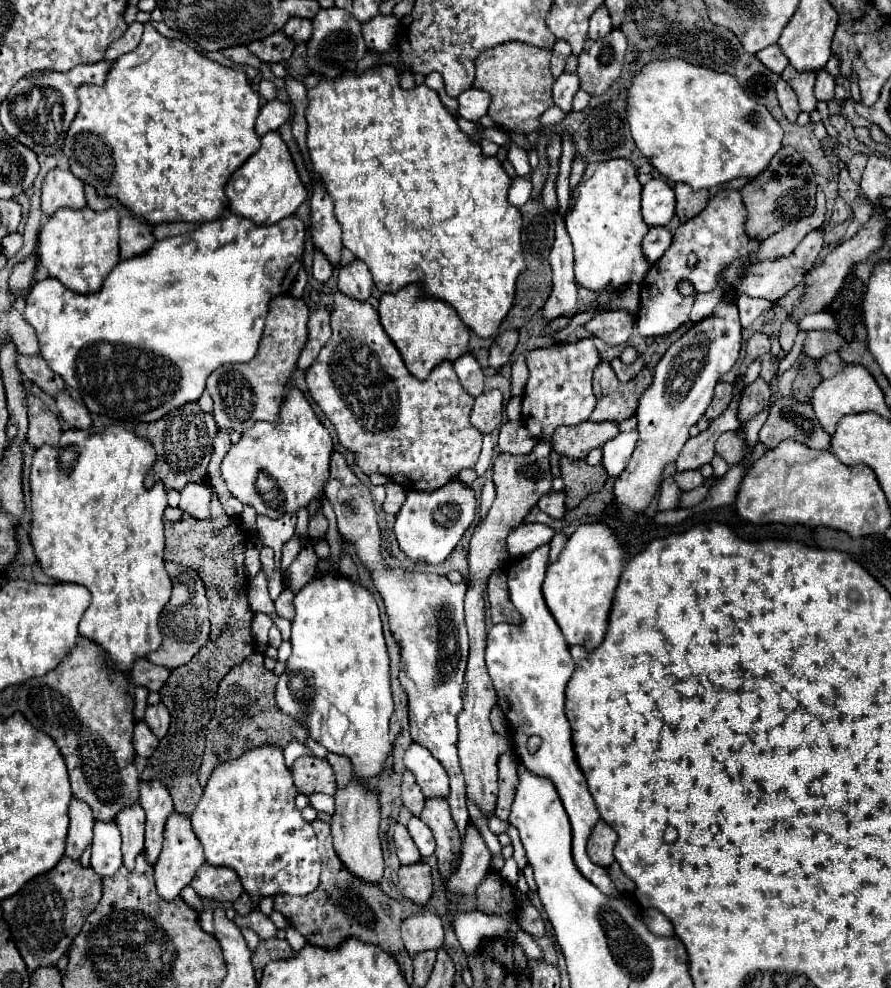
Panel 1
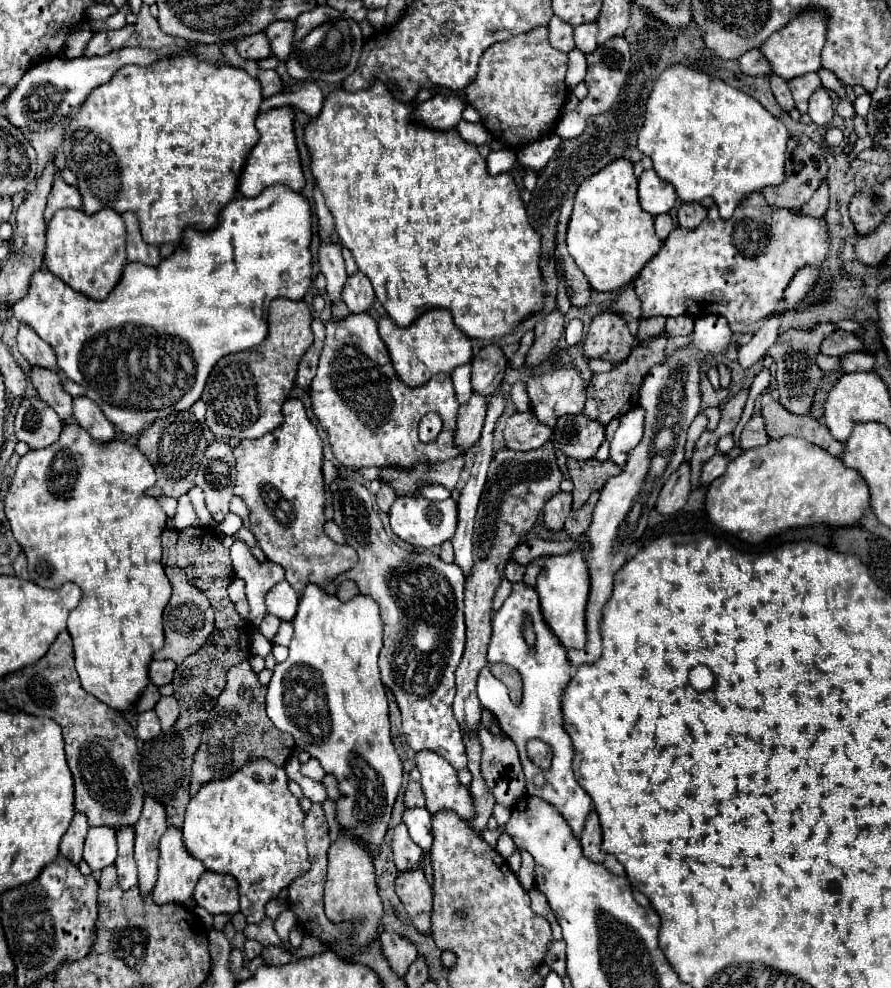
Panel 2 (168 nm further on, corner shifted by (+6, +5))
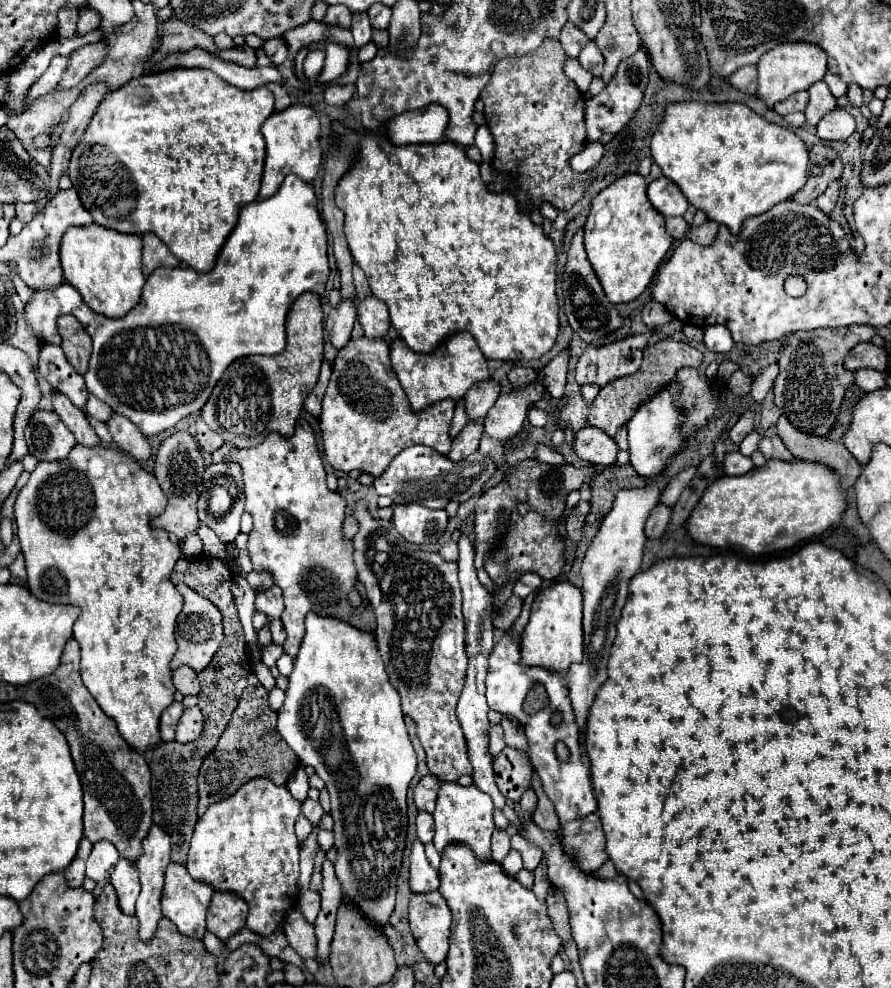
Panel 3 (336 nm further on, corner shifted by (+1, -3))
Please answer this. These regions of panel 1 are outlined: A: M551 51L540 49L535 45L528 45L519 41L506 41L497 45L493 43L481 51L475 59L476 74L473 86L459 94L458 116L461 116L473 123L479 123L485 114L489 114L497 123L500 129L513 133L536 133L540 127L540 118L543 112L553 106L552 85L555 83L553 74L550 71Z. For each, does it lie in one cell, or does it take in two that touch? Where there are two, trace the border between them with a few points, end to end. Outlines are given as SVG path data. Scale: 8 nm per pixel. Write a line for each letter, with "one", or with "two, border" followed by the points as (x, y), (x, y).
A: two, border (473, 86), (483, 88), (490, 95), (488, 113)

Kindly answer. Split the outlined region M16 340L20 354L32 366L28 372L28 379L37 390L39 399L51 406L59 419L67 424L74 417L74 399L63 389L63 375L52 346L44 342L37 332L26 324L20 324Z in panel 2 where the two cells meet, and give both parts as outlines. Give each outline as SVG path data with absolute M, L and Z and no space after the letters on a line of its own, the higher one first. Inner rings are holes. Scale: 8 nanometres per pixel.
M20 324L18 336L16 338L18 350L32 367L41 367L46 370L60 372L57 364L57 355L52 346L44 342L37 332L29 328L26 324Z
M31 367L28 372L28 379L37 390L39 399L51 406L59 419L67 424L74 417L74 399L63 389L62 377L61 372L41 367Z

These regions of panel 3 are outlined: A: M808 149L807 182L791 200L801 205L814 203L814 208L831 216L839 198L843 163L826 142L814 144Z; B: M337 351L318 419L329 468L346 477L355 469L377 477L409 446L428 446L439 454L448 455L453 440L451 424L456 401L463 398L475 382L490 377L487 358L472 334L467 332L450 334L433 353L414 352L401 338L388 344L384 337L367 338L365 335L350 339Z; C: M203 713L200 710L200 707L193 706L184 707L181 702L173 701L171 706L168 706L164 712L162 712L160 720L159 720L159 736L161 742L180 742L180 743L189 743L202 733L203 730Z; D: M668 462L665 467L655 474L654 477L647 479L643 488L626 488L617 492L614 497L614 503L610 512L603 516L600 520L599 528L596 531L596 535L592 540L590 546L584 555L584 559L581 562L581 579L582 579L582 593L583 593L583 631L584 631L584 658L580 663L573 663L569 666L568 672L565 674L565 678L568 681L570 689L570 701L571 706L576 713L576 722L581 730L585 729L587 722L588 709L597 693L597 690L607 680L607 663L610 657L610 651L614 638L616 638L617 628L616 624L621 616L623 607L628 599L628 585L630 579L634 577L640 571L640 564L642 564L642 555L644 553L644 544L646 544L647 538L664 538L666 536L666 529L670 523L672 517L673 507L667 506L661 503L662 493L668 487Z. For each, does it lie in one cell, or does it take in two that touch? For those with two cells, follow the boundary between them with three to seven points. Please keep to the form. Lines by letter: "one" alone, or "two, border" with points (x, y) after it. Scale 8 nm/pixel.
A: two, border (838, 180), (834, 180), (814, 202)
B: two, border (389, 344), (390, 365), (413, 409), (421, 409), (444, 398), (455, 401)
C: two, border (185, 707), (177, 719), (174, 731), (175, 739)
D: two, border (661, 503), (645, 519), (643, 530), (647, 537)

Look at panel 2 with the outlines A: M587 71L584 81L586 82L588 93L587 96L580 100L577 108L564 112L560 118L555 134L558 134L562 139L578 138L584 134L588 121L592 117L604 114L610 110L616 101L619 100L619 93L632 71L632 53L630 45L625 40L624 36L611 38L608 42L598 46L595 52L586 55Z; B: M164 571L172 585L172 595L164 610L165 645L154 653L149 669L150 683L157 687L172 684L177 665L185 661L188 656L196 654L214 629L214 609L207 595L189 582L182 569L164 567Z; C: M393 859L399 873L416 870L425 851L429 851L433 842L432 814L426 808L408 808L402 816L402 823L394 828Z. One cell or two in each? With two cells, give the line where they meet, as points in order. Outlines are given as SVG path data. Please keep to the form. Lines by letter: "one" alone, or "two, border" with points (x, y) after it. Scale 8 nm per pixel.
A: one
B: two, border (153, 659), (169, 658), (176, 665)
C: two, border (402, 823), (406, 826), (408, 835), (424, 851)

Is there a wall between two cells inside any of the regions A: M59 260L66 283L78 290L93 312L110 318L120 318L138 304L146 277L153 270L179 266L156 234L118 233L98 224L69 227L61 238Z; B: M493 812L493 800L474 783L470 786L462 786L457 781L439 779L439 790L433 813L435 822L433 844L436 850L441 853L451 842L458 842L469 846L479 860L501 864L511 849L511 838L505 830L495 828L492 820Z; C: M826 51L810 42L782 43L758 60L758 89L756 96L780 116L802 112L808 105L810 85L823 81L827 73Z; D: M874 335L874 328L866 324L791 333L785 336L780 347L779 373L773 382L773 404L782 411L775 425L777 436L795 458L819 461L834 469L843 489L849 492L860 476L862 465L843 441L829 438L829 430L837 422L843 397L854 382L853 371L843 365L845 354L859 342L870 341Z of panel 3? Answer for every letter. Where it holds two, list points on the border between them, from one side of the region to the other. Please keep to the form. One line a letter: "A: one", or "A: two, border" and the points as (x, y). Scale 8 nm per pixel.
A: two, border (141, 235), (140, 262), (145, 277)
B: two, border (495, 828), (490, 839), (492, 860)
C: two, border (806, 91), (800, 90), (791, 93), (780, 100), (773, 108)
D: two, border (782, 415), (803, 431), (818, 435), (828, 435)

